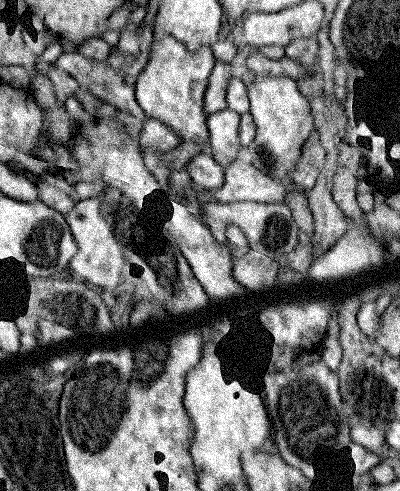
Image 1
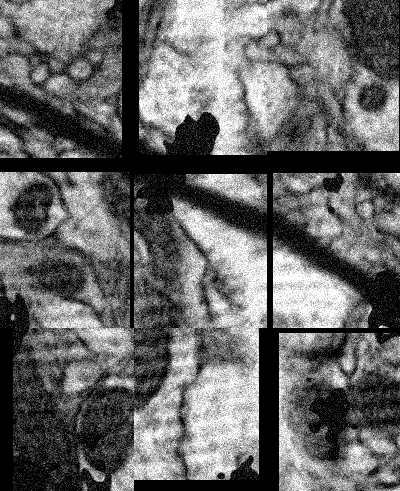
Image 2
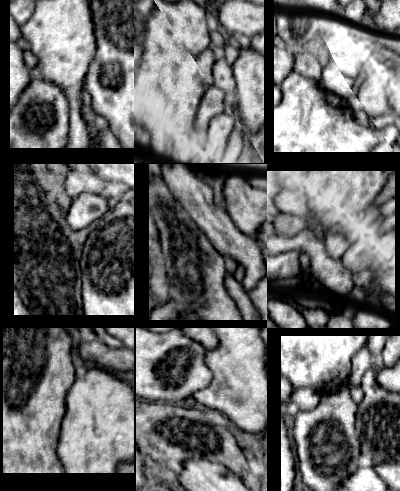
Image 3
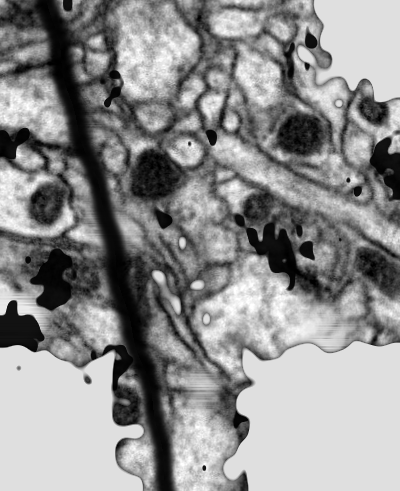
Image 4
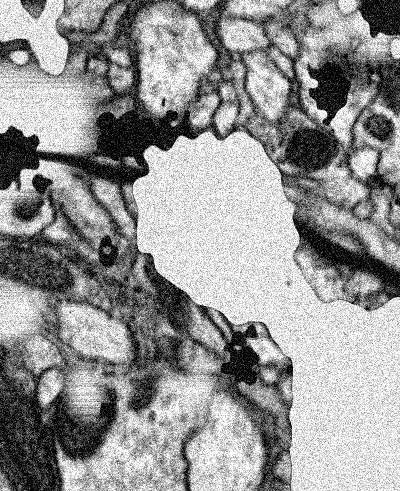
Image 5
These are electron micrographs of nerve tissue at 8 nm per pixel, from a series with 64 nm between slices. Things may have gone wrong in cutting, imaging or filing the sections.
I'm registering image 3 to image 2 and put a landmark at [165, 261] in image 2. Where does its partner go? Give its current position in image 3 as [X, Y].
[185, 254]

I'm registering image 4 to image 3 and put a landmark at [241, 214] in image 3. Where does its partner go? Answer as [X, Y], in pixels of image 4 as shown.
[195, 226]

